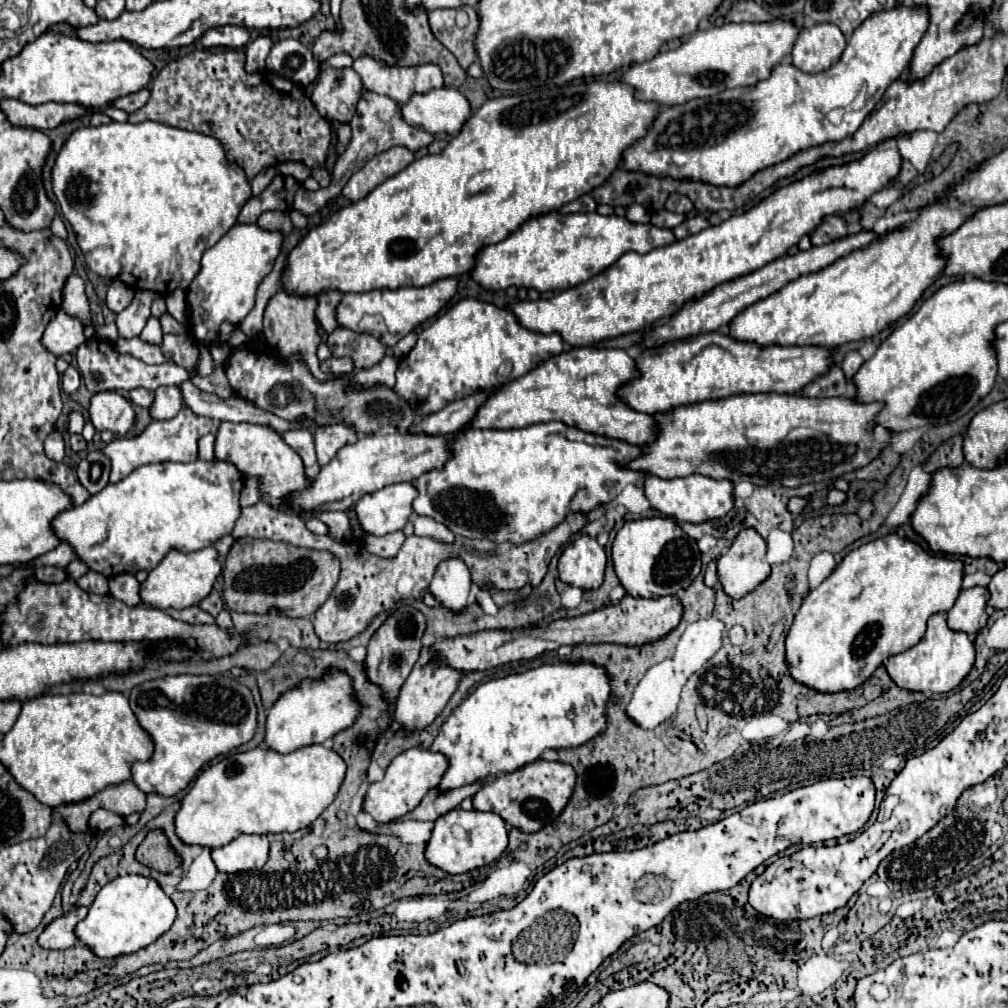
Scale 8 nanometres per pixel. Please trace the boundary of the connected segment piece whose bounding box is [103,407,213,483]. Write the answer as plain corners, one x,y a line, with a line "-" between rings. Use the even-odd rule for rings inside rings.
183,407
171,421
153,421
141,435
137,437
119,437
113,439
109,445
103,447
103,453
111,461
111,475
109,481
117,483
127,477
133,469
149,463
163,463
163,461
179,461
189,463
197,459
197,441
211,431
213,421
209,417
195,415
189,407

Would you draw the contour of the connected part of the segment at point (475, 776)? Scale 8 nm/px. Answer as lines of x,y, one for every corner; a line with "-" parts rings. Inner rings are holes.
559,661
481,683
447,717
431,745
431,751
445,755
449,763
437,785
439,793
523,769
545,749
569,749
591,741
605,731
609,695
607,669
585,661

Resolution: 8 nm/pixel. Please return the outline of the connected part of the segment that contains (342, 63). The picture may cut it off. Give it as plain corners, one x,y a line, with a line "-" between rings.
339,53
339,55
333,55
333,57
329,57
327,61
323,61
321,67
319,67
319,73
325,71
325,69
329,69
329,67
343,69
343,67
351,67
351,65
353,65
353,59
351,59
347,53

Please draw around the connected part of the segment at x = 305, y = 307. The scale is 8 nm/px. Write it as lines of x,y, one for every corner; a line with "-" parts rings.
277,291
265,307
265,315
263,315
263,333
271,345
271,349
281,355
281,357
289,357
293,353
301,353
303,355
303,363
311,367
319,369
319,361
317,361
317,347
319,347
319,333
317,333
317,325
315,325
315,307
317,307
317,299
307,295
307,297
299,297
299,295
291,295
287,291

